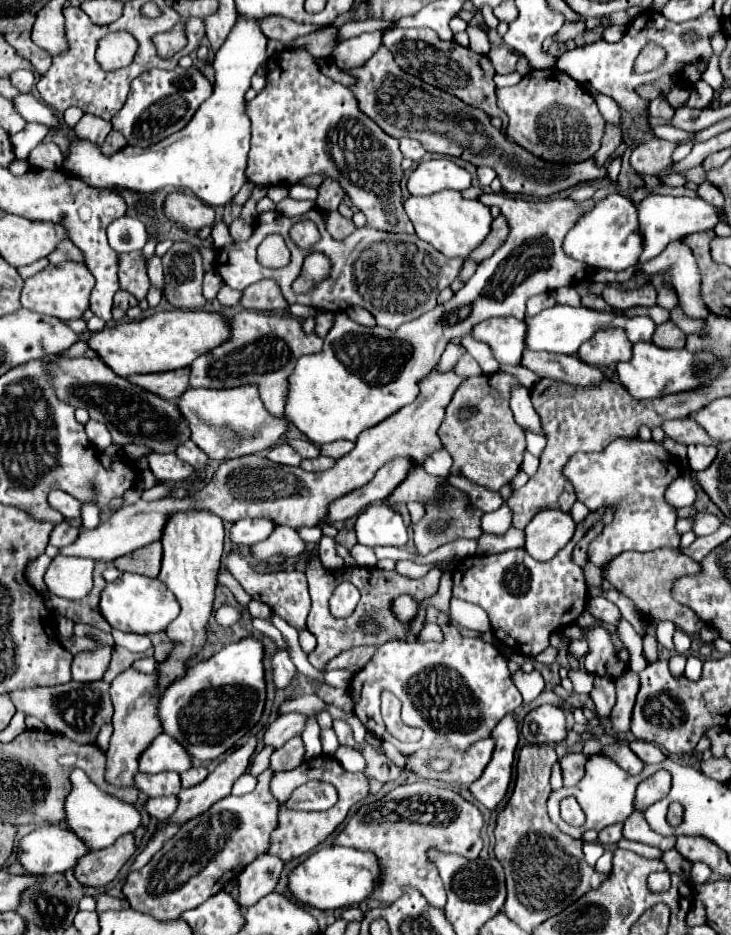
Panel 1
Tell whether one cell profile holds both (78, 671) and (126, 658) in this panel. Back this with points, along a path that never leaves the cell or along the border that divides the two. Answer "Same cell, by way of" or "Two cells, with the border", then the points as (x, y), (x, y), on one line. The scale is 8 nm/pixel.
Two cells, with the border (103, 679), (103, 676), (105, 675), (107, 668), (109, 667), (109, 662), (111, 661), (112, 647)

